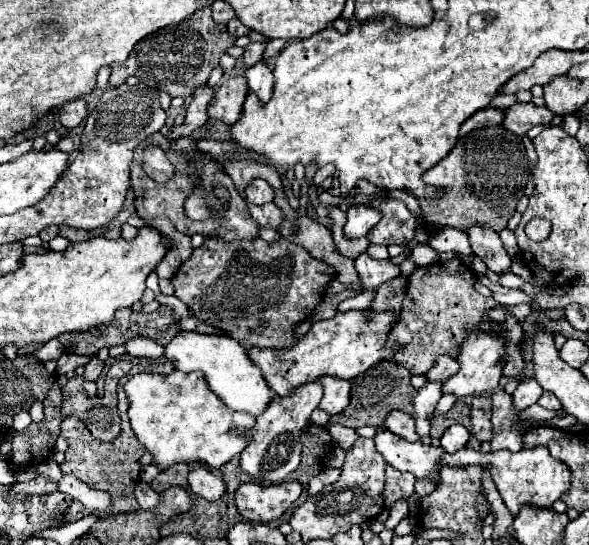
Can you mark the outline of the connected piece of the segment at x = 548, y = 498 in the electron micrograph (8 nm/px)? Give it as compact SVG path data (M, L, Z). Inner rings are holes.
M536 446L520 452L510 452L510 450L496 450L490 454L473 450L470 447L460 449L456 454L444 454L440 458L442 466L470 466L478 462L480 466L488 468L490 478L494 482L504 504L508 510L516 516L520 506L530 504L538 508L550 508L564 492L570 490L570 470L564 462L556 460L550 456L546 446ZM496 464L496 470L490 470L490 466Z

